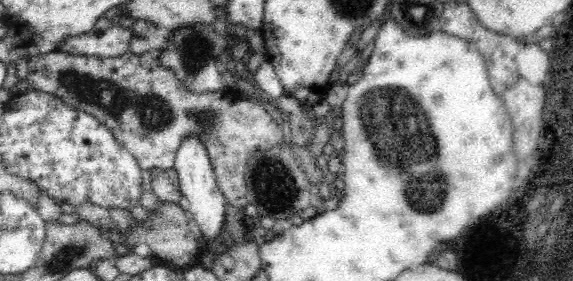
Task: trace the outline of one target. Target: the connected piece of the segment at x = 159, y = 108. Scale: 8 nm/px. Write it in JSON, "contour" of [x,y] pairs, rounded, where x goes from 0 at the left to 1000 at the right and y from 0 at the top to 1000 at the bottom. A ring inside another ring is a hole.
{"contour":[[[265,174],[248,196],[216,189],[204,203],[127,196],[108,181],[87,181],[80,196],[63,196],[52,210],[47,288],[59,320],[103,345],[120,381],[168,413],[195,470],[237,569],[248,601],[279,594],[291,605],[302,594],[316,505],[328,480],[344,488],[358,509],[379,662],[396,722],[424,740],[433,715],[428,609],[431,577],[442,559],[461,548],[494,505],[492,448],[475,423],[461,381],[438,352],[415,352],[396,313],[370,331],[337,331],[312,285],[305,253],[279,224],[284,174]]]}

